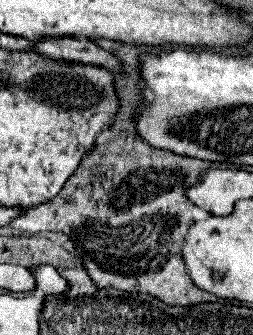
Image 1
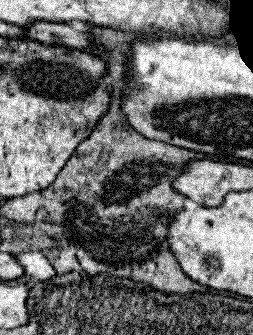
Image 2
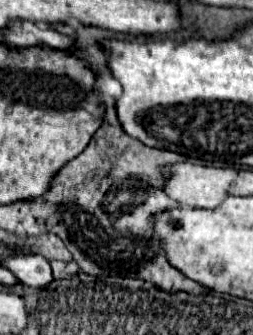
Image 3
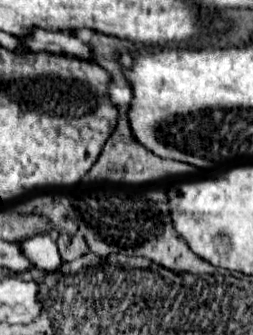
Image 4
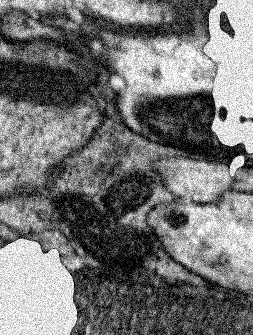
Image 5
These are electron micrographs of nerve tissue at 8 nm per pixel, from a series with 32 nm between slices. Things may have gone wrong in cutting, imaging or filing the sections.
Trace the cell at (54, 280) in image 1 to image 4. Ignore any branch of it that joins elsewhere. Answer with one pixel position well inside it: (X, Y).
(43, 252)

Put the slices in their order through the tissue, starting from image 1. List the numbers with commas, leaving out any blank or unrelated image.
1, 2, 4, 3, 5

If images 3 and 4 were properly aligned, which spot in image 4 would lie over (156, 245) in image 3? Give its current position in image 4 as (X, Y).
(160, 215)

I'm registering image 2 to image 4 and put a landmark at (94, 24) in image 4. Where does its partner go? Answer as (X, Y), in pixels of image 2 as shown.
(87, 13)

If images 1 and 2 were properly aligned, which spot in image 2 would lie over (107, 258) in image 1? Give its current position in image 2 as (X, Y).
(101, 249)

